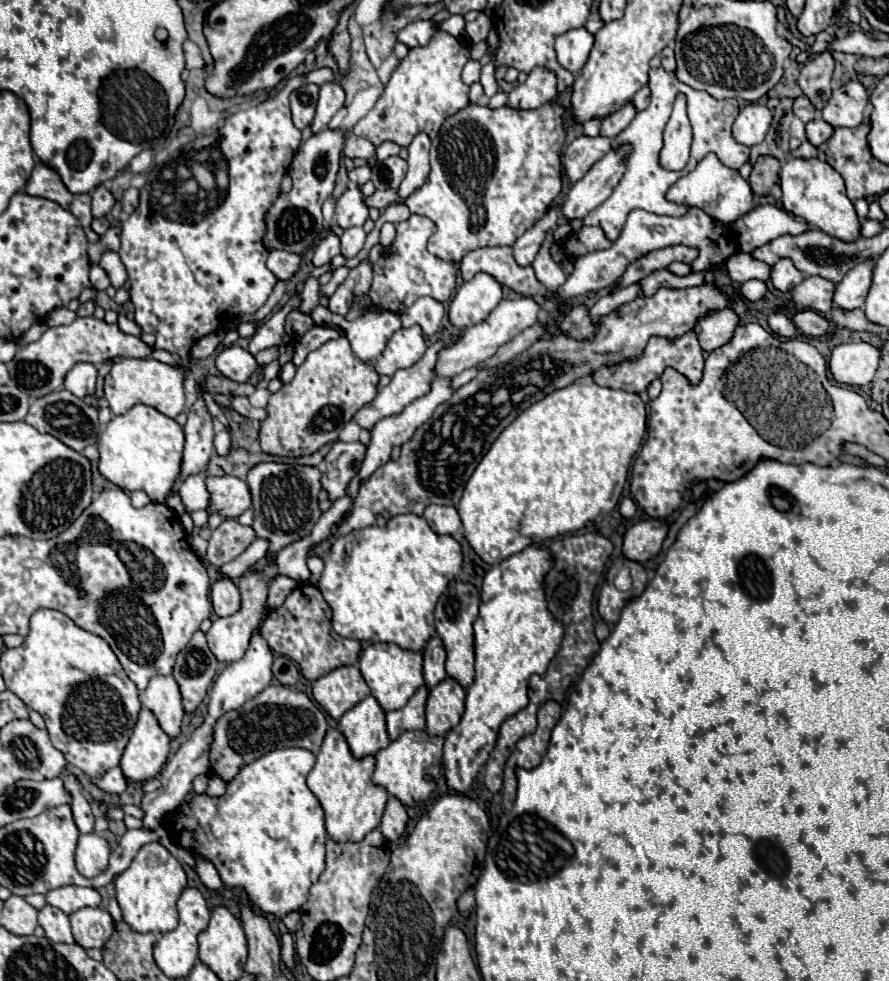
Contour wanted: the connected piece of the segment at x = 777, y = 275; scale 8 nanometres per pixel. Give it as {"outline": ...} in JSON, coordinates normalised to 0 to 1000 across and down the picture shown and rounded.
{"outline":[[[880,263],[868,271],[866,285],[873,296],[877,298],[889,298],[893,292],[898,292],[904,285],[904,279],[891,269],[891,265]]]}

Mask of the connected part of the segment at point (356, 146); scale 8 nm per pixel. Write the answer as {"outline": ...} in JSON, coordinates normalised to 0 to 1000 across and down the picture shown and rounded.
{"outline":[[[394,137],[389,141],[387,159],[391,159],[391,161],[412,161],[414,169],[423,167],[423,163],[421,163],[421,147],[414,145],[412,141],[405,141],[405,139],[398,139],[398,137]]]}

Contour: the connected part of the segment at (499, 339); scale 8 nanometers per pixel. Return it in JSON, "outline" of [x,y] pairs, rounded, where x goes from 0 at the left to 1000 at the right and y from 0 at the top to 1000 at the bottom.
{"outline":[[[580,304],[580,306],[565,306],[553,318],[551,322],[531,332],[531,334],[522,334],[513,347],[513,351],[506,351],[504,355],[495,357],[495,363],[490,367],[490,383],[502,383],[508,385],[513,381],[517,381],[524,375],[538,373],[540,369],[549,367],[551,363],[556,363],[556,359],[569,351],[571,347],[576,347],[580,340],[585,340],[587,336],[596,334],[603,328],[603,320],[605,320],[605,310],[598,304]]]}

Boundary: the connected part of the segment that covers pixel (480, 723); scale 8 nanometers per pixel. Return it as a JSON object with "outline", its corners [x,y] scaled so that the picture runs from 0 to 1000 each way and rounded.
{"outline":[[[594,557],[589,559],[587,563],[565,571],[562,575],[558,575],[556,579],[551,579],[544,587],[544,593],[542,593],[542,599],[540,599],[540,626],[533,634],[533,667],[535,667],[535,693],[533,697],[524,703],[524,724],[520,728],[520,734],[515,736],[513,742],[508,742],[499,754],[499,783],[502,783],[502,797],[504,801],[515,807],[515,809],[526,809],[529,803],[531,803],[531,797],[533,797],[533,791],[538,789],[540,781],[549,775],[553,762],[558,760],[558,750],[560,750],[560,744],[562,744],[562,738],[571,732],[571,730],[578,730],[583,724],[587,724],[592,718],[594,718],[594,693],[598,687],[605,687],[605,689],[612,689],[619,673],[623,671],[623,667],[628,665],[630,661],[630,652],[634,648],[634,638],[630,636],[630,632],[625,632],[621,628],[621,624],[616,624],[616,614],[612,612],[612,583],[616,583],[616,579],[621,579],[621,567],[616,567],[616,559],[612,557]]]}

